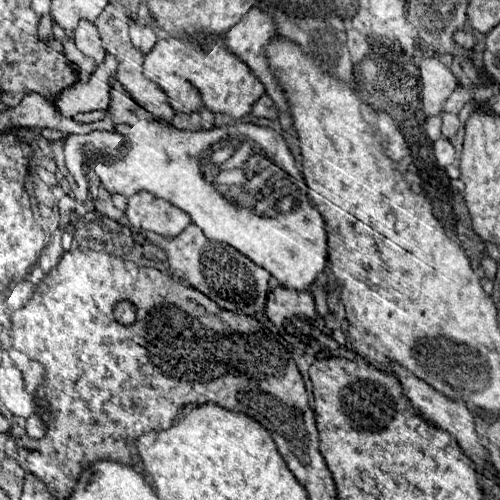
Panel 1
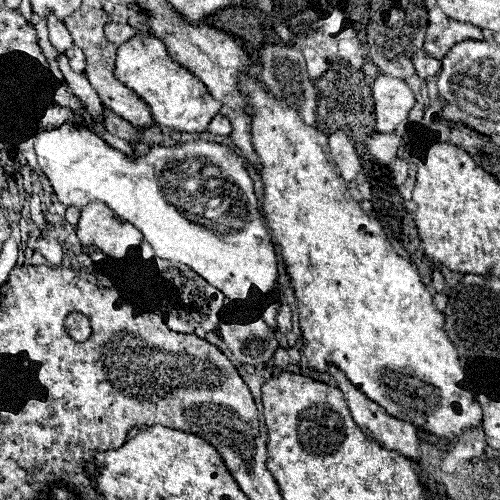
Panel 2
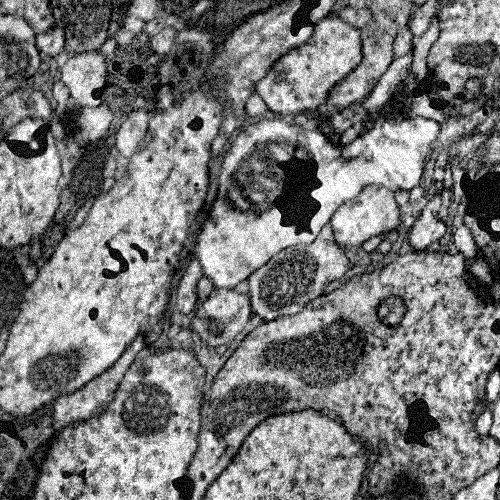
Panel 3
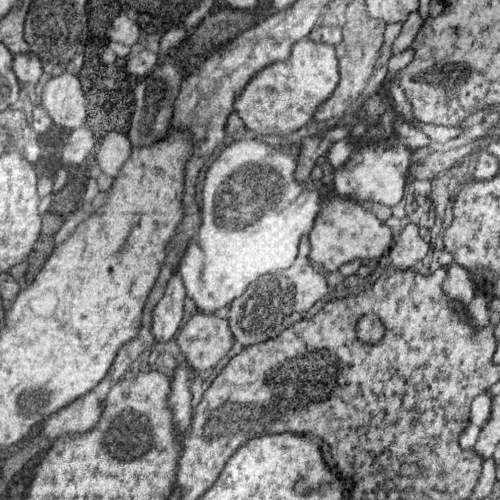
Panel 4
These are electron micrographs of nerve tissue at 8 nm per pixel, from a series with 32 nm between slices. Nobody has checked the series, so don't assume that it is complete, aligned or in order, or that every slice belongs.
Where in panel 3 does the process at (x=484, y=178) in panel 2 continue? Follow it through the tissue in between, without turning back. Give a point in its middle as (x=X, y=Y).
(x=6, y=197)

